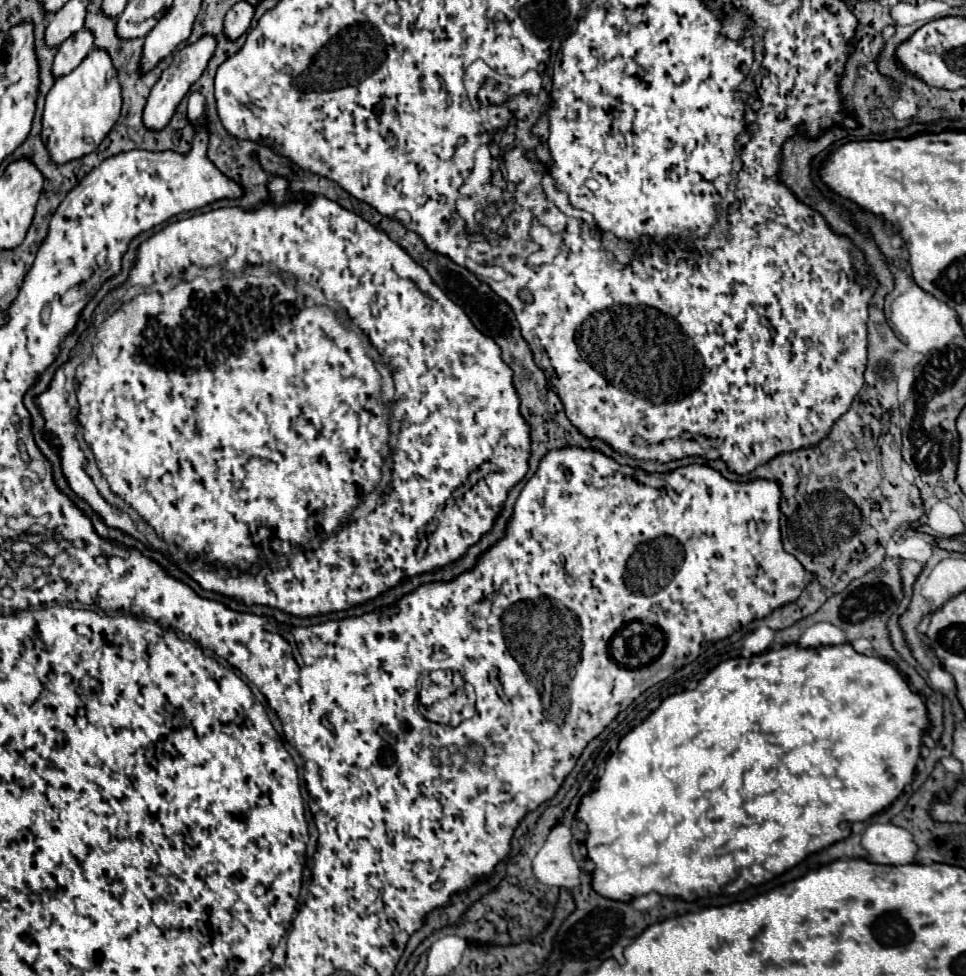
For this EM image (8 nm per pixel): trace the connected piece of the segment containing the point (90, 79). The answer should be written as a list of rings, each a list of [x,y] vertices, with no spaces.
[[[91,52],[71,74],[59,78],[47,98],[41,120],[41,138],[53,164],[91,154],[115,126],[121,112],[121,88],[107,52]]]

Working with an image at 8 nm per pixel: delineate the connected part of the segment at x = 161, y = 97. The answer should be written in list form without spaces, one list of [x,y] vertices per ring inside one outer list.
[[[203,36],[203,40],[197,40],[195,44],[189,44],[175,54],[171,66],[161,74],[161,78],[157,80],[157,84],[153,86],[153,90],[147,98],[147,104],[143,110],[143,124],[147,130],[163,130],[169,124],[169,120],[171,120],[177,104],[181,102],[181,98],[189,92],[191,84],[197,82],[199,76],[203,74],[209,58],[213,56],[213,50],[215,50],[215,38]]]

